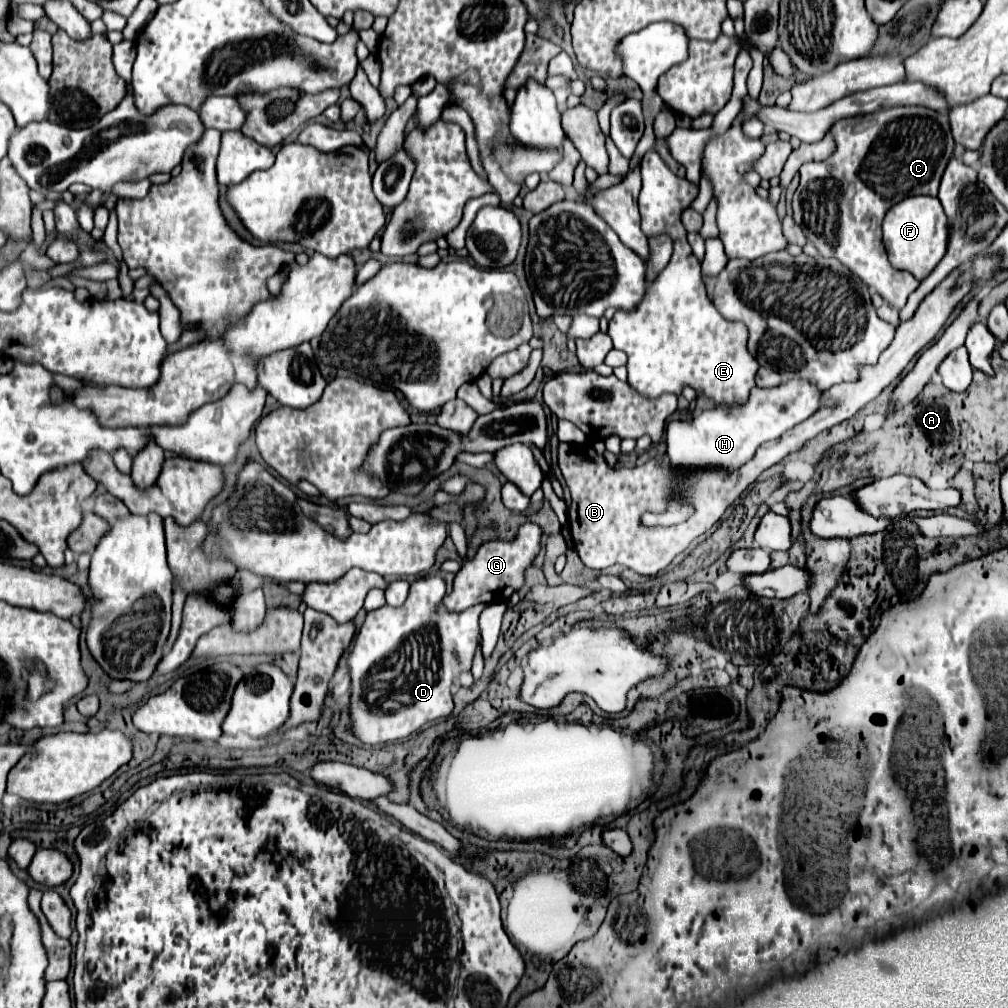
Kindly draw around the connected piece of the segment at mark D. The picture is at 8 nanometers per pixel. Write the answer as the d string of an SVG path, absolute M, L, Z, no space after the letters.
M434 575L434 577L422 577L422 579L416 579L412 585L410 585L410 595L406 599L406 603L402 607L380 607L376 611L370 611L360 627L360 631L356 633L354 637L354 643L352 643L352 651L348 655L348 673L350 673L350 679L352 679L352 695L350 695L350 731L352 735L362 741L366 747L376 747L376 745L386 745L386 743L396 743L396 741L404 741L408 739L412 733L420 731L426 723L432 723L432 721L438 721L438 719L446 719L452 709L454 709L454 703L452 703L452 685L454 685L454 677L458 677L460 673L464 671L470 671L472 669L472 659L480 647L480 625L478 625L478 615L482 613L484 607L470 607L462 613L452 613L452 611L446 611L444 605L442 605L442 599L446 597L446 581L440 577L440 575Z

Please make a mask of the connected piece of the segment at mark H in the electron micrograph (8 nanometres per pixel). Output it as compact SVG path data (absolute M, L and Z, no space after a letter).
M790 379L772 389L754 387L750 399L744 407L730 411L728 415L712 407L702 411L696 419L690 421L670 421L666 429L666 457L674 473L694 473L708 469L722 469L724 473L734 473L738 467L748 463L756 449L772 439L780 439L790 427L806 421L806 417L820 411L820 407L836 407L834 399L824 399L824 391L814 387L806 379Z

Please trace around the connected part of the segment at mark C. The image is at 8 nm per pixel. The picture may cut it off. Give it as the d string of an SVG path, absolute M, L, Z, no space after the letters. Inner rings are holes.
M948 113L904 115L904 119L842 119L834 131L834 153L820 163L800 169L800 185L792 199L794 221L824 257L834 257L876 289L884 301L902 309L908 293L918 289L918 279L898 271L886 259L882 245L882 219L886 211L910 195L936 195L942 173L954 155ZM836 179L836 181L820 181Z

